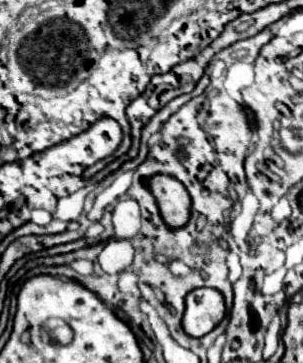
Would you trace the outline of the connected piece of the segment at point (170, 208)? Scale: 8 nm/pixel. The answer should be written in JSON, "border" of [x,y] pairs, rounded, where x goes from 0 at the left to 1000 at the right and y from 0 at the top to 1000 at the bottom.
{"border":[[[558,482],[498,488],[498,532],[518,548],[525,587],[558,631],[591,631],[617,620],[630,598],[630,543],[597,499]]]}

